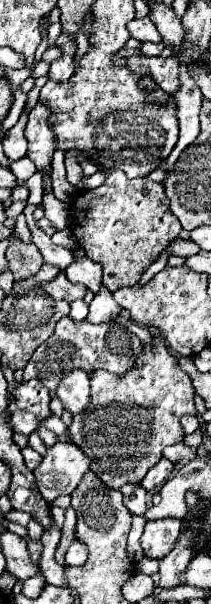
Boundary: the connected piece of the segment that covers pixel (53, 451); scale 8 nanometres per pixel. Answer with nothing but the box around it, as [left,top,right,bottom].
[33,443,91,503]

